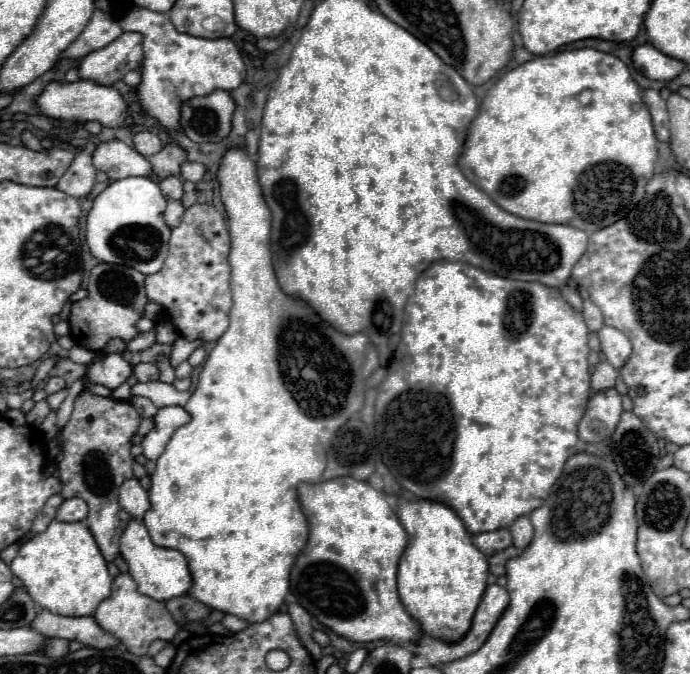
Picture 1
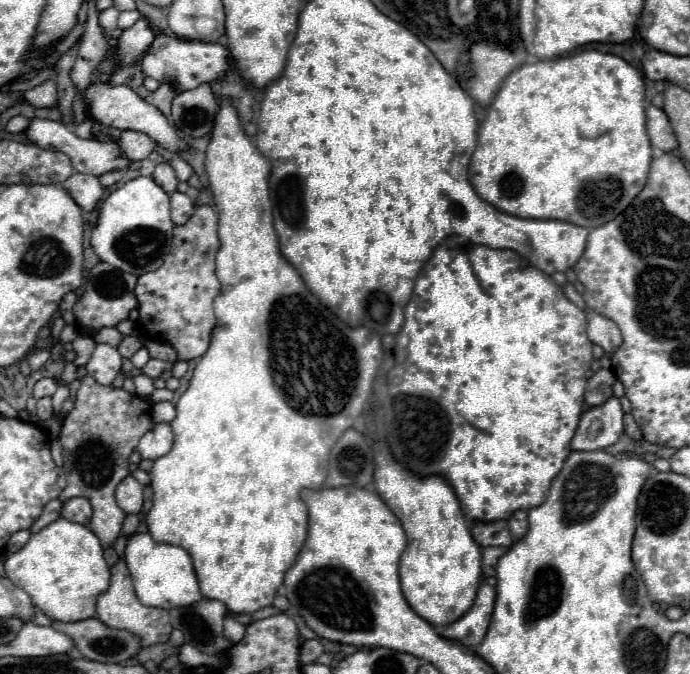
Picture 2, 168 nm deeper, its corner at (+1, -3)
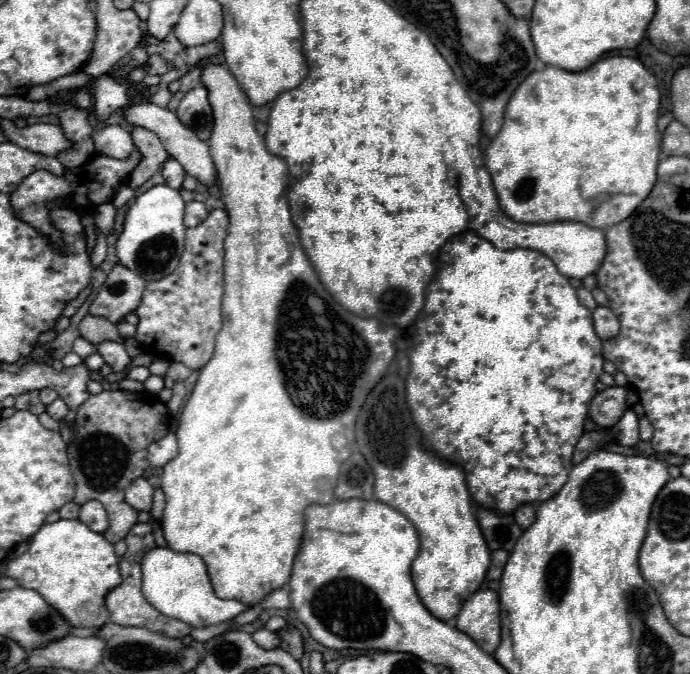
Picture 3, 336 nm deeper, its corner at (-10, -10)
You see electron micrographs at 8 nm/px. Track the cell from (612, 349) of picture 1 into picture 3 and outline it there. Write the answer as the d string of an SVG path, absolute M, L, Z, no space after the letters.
M596 307L592 311L592 319L594 319L594 329L596 329L596 335L600 339L610 339L614 335L618 335L620 331L620 323L616 319L616 315L608 309L608 307Z

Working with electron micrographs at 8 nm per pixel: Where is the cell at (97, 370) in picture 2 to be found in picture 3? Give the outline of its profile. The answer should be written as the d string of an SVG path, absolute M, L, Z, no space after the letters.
M102 341L98 343L98 353L112 367L112 371L122 371L130 363L130 355L124 349L124 343L118 341Z

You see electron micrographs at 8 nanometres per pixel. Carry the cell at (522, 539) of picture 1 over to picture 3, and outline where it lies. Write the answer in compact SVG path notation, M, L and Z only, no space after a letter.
M520 505L520 507L514 511L514 519L516 519L516 523L518 523L522 529L528 529L528 527L534 523L534 517L536 517L536 507L534 507L534 505Z

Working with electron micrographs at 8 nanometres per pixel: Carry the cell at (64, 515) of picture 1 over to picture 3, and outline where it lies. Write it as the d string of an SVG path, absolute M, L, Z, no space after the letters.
M88 501L80 507L80 521L86 523L92 531L104 533L108 529L108 515L100 501Z

